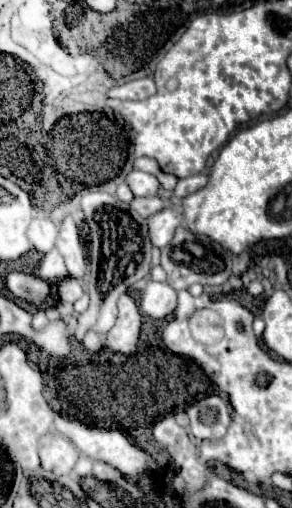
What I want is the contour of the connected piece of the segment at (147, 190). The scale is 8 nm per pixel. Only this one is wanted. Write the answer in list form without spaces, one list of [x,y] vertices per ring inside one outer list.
[[[137,169],[127,175],[127,185],[131,187],[133,195],[137,195],[137,197],[157,195],[157,191],[161,187],[159,181],[157,181],[157,177],[153,177],[149,173],[143,173],[143,171],[137,171]]]

